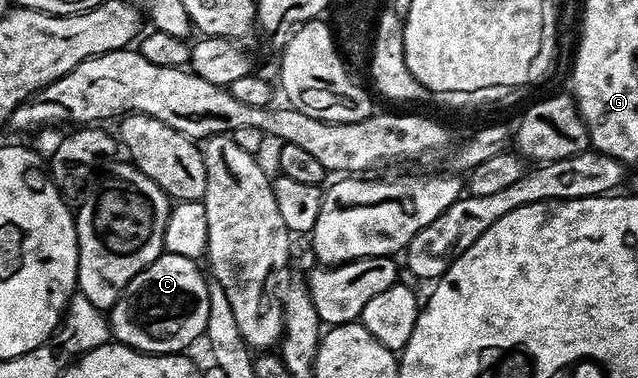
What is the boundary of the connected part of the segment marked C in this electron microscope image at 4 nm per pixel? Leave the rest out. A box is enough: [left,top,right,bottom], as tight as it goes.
[108,251,209,356]

